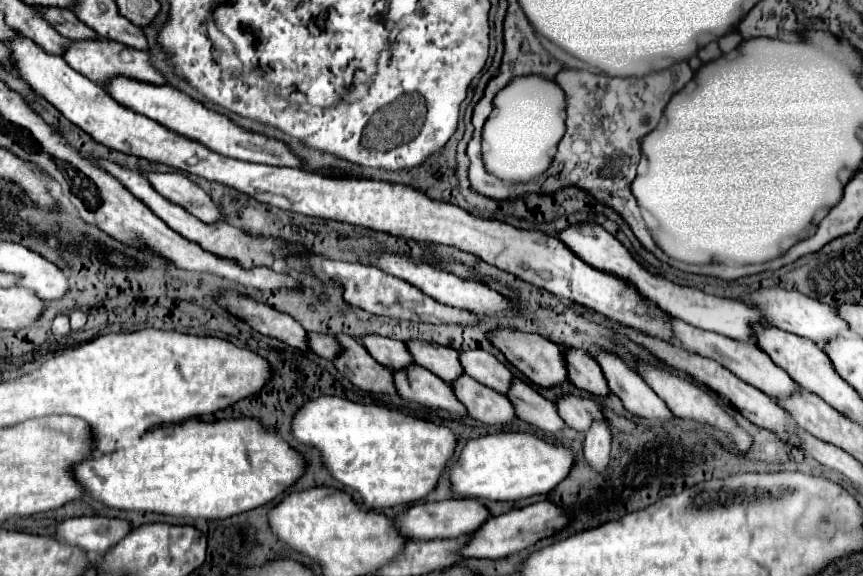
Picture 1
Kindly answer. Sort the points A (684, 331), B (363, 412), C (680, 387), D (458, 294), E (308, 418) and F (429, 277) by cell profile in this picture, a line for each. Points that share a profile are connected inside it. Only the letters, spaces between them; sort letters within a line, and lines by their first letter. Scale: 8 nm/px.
A
B E
C
D F

